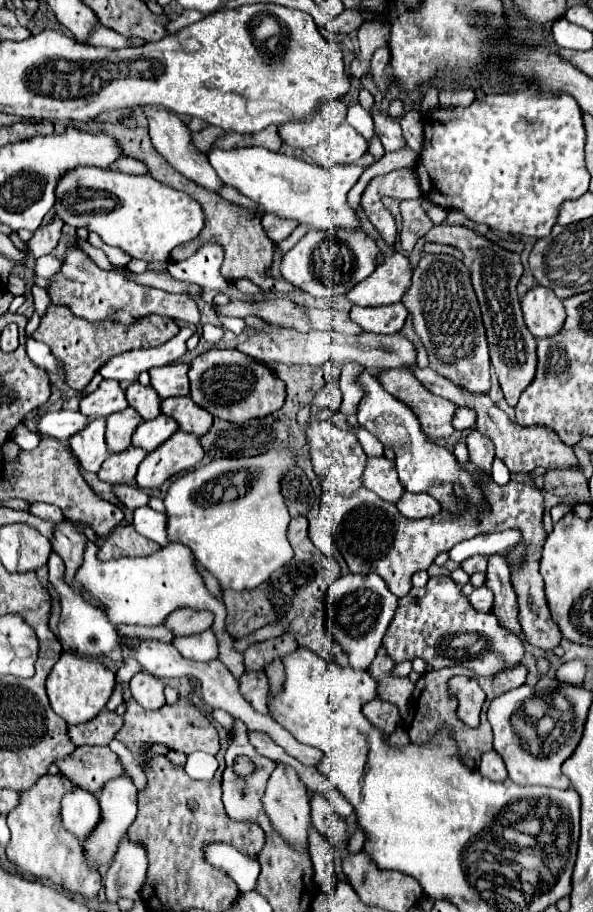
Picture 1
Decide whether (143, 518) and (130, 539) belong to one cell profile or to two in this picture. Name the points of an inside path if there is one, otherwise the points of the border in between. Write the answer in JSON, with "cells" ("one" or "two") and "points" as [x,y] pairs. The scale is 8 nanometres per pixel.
{"cells":"two","points":[[133,525],[134,528],[140,534],[142,534],[142,536],[145,536],[146,538],[150,538],[150,540],[157,542],[161,547]]}

